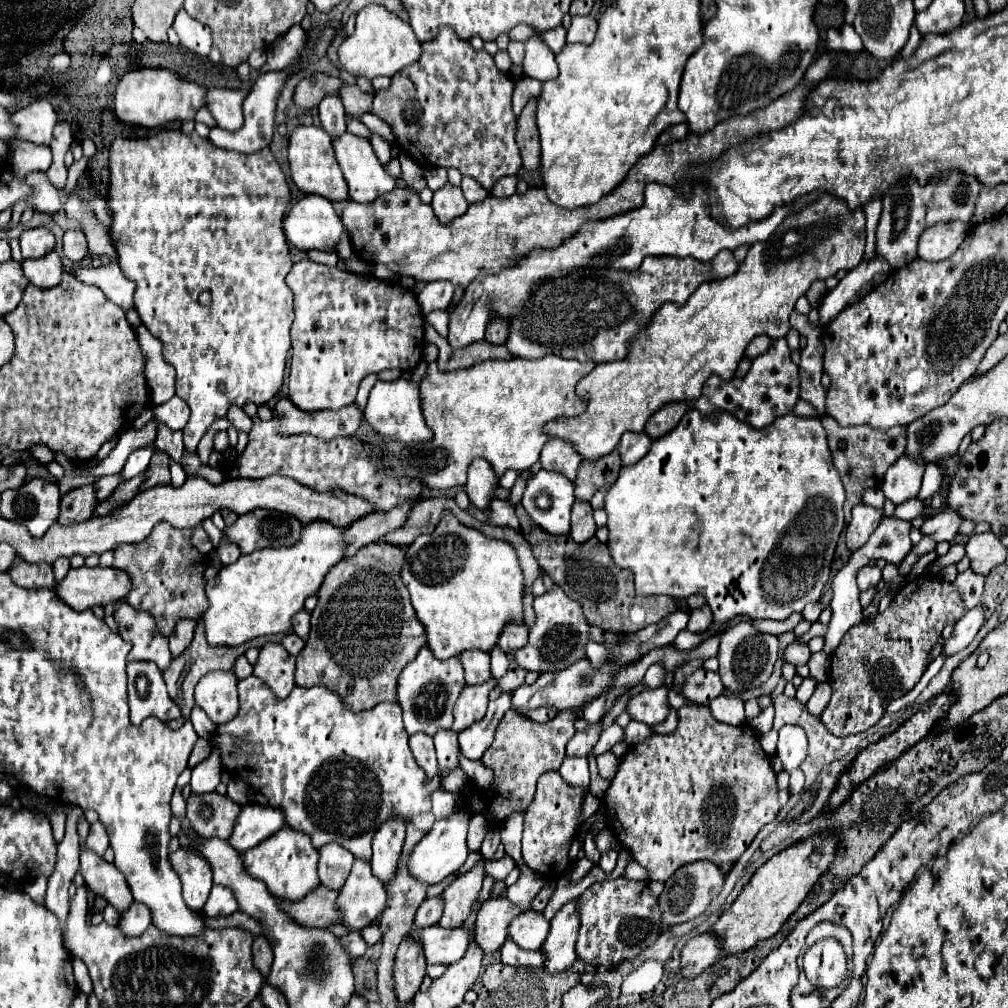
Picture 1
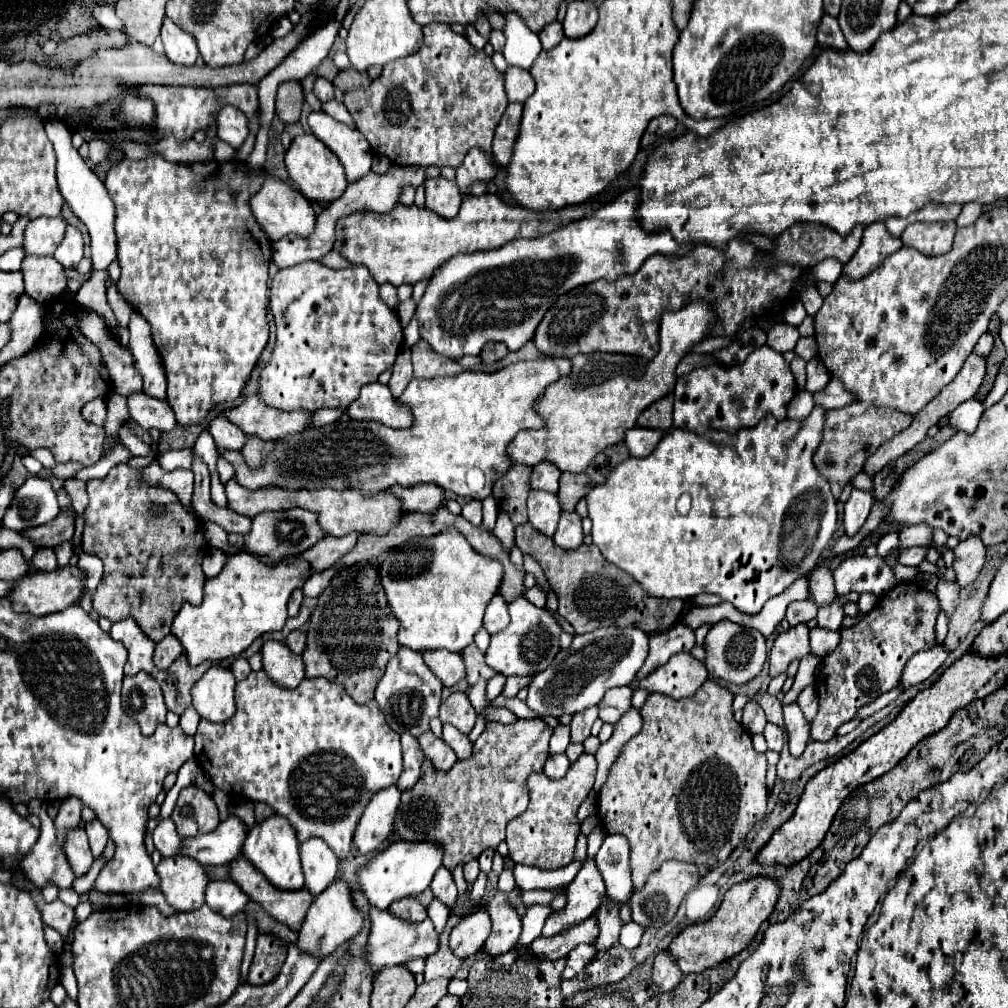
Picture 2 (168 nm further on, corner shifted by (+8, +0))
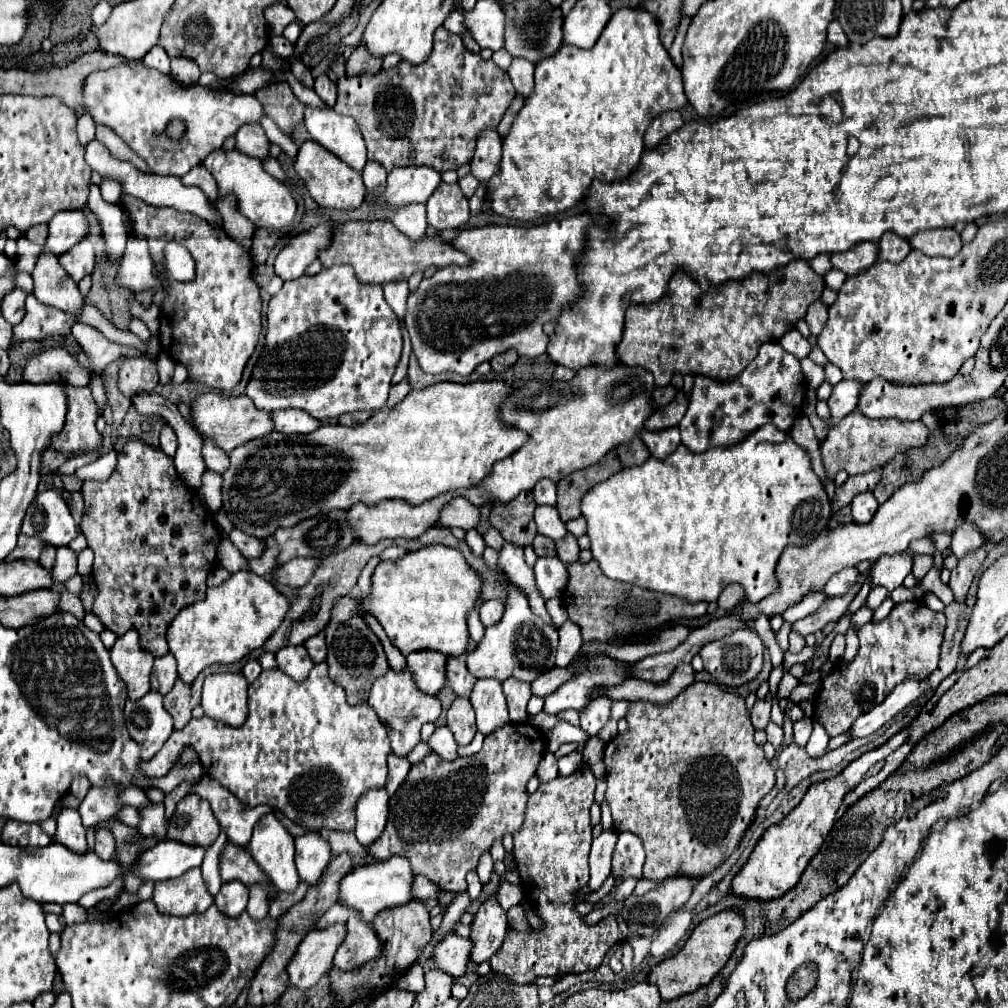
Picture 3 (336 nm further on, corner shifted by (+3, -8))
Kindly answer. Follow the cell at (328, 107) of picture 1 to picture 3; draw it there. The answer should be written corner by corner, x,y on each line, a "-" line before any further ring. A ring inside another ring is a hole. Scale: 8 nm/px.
321,74
321,76
315,78
313,88
315,88
317,96
319,96
329,108
335,106
335,100
337,100
337,86
335,86
335,82
331,82
325,74

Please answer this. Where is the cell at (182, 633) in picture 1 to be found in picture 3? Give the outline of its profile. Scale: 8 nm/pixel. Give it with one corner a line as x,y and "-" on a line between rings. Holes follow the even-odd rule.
165,654
161,656
161,660
155,660
153,672
151,672
151,690
165,696
173,688
175,680
177,680
177,664
173,656

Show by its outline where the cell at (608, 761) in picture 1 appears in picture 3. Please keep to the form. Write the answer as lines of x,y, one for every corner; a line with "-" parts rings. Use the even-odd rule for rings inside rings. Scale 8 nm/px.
581,766
567,778
539,784
527,800
525,822
513,834
513,856
523,880
525,898
535,904
535,914
543,922
541,930
517,932
509,928
503,946
489,960
493,972
505,974
517,984
529,984
537,976
565,976
593,970
619,940
615,916
607,916
591,926
575,910
575,896
589,882
587,854
593,840
589,806
593,804
593,794
595,776
589,766

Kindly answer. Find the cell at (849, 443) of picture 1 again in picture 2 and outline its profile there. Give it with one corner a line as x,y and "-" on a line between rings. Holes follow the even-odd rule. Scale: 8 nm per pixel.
858,402
826,412
822,440
814,452
814,464
820,468
820,474
828,478
836,500
840,498
842,488
864,470
866,460
880,448
880,444
906,430
910,422
912,416
904,416
902,412
880,412
878,408
868,408
868,404

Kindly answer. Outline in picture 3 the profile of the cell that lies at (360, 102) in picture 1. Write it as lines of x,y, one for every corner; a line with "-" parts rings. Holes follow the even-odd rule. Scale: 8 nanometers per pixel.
361,42
353,54
347,60
347,74
359,74
359,72
379,72
383,64
381,56
373,56
367,52
365,44

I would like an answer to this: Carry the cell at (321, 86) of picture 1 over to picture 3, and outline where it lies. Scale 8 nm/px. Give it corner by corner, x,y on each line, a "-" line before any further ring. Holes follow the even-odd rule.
285,80
259,90
255,98
261,102
265,114
271,116
279,130
285,134
291,132
303,120
305,106
295,98

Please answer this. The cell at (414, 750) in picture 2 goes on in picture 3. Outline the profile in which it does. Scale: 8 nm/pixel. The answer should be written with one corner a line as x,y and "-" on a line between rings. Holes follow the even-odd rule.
389,756
387,758
387,768
389,768
389,776
387,776
387,784
385,784
385,790
389,794
393,794
401,782
405,780
405,776
409,774
409,768
411,764
407,762
407,758
397,758
397,756

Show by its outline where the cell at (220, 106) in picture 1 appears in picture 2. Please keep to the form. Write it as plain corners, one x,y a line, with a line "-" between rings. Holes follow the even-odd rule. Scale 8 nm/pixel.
226,104
218,110
218,138
228,142
232,148
238,148
248,136
248,120
240,108

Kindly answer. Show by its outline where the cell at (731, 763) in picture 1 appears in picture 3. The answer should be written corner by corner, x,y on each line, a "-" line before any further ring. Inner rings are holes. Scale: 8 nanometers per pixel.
695,682
691,684
685,692
681,692
679,696
675,696
675,700
667,702
667,704
653,704
653,702
631,702
629,710
625,714
627,720
627,730
625,734
617,734
613,740
607,742
605,746
605,766
607,766
607,794
605,800
611,806
613,812
613,822
617,830
629,830
633,834
637,834
643,840
645,852
647,852
647,860
643,866
643,878
659,882
665,880
667,876
689,876
689,878
701,878
705,874
709,874
711,870
715,870
719,864
723,864
723,860
727,860
733,850
739,846
745,830
749,828
755,808
759,804
759,800
775,786
775,768
773,764
765,758
763,748
755,744
753,740
753,724
749,720
749,712
745,708
745,698
727,692
725,688
721,688
719,684
713,682

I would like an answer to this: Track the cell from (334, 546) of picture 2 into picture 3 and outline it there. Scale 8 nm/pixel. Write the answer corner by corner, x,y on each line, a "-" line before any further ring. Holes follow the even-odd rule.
293,558
293,560
277,566
271,582
291,586
291,588
301,588
309,582
315,568
317,568
317,560
313,560
313,558

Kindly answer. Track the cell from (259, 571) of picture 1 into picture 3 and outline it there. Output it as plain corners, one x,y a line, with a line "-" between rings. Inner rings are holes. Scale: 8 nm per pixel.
243,570
243,572
235,572
227,582
223,582
221,586
215,588
207,588
207,598
191,604
189,608
183,608
177,618
169,624
169,630
165,632
167,644
169,644
169,652
175,656
177,660
177,674
185,684
191,684
197,674
211,664
233,664
237,660
241,660
243,656
247,656
249,652
253,652
255,648
261,648
265,644
265,640
279,628
281,620
287,614
287,600
283,594
279,594
273,584
269,584
269,580

